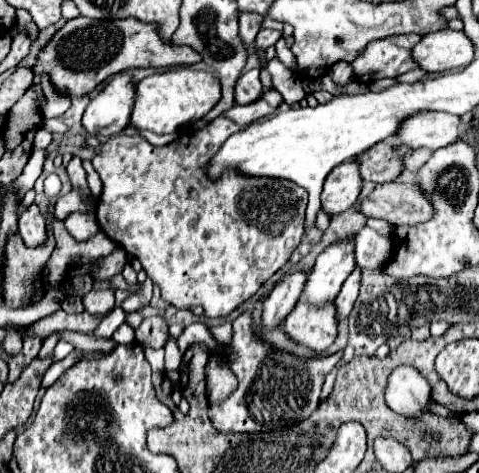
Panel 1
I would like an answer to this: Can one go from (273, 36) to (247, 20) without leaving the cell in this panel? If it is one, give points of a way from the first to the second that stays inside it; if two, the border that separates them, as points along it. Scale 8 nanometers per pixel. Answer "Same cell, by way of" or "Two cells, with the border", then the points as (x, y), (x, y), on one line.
Two cells, with the border (255, 45), (255, 39), (257, 38), (259, 31), (261, 30)

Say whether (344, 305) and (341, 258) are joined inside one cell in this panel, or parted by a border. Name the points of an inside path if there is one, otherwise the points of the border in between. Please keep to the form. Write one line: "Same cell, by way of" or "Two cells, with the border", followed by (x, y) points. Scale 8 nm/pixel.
Two cells, with the border (334, 301), (343, 283), (358, 266)

